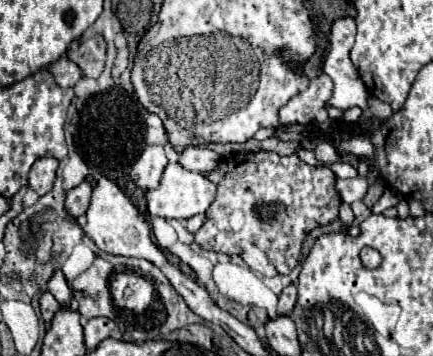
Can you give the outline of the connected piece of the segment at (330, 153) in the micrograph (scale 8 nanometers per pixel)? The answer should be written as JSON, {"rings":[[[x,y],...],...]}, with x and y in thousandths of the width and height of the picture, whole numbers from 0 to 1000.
{"rings":[[[755,396],[739,399],[730,410],[725,433],[730,444],[741,449],[741,455],[755,455],[755,461],[764,461],[764,455],[778,455],[778,449],[783,449],[778,421]]]}

